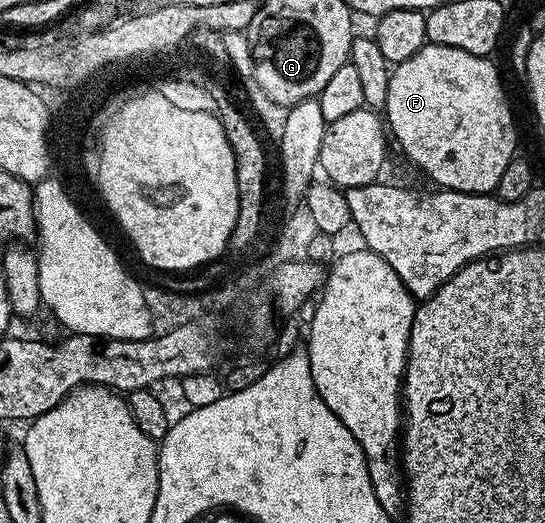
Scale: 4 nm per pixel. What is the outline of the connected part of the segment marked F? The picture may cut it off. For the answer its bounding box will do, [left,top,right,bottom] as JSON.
[384,42,518,195]

